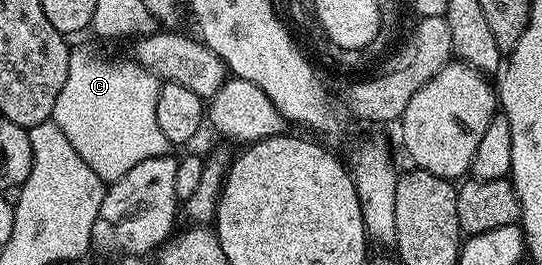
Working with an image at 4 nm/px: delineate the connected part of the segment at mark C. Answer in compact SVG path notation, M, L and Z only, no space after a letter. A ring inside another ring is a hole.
M73 48L68 54L70 67L62 91L58 91L58 103L54 103L51 120L62 127L66 139L70 139L78 155L82 155L94 173L105 183L122 179L130 167L142 163L142 159L163 157L169 152L170 143L158 127L158 91L161 82L155 73L143 69L135 59L128 61L100 61L96 53L88 49Z

